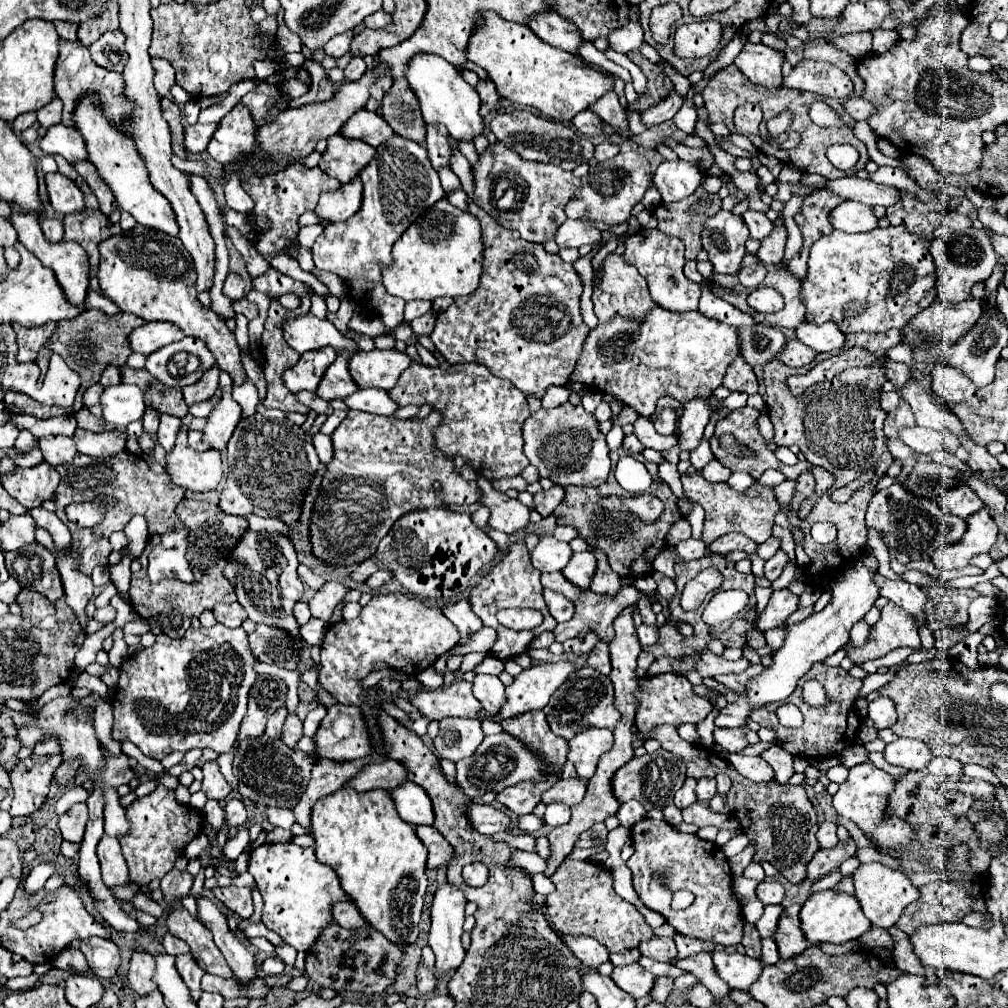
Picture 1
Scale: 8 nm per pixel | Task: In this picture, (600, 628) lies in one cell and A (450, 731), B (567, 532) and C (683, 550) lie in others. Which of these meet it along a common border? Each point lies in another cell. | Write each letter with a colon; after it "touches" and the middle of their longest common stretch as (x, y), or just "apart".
A: apart
B: apart
C: apart

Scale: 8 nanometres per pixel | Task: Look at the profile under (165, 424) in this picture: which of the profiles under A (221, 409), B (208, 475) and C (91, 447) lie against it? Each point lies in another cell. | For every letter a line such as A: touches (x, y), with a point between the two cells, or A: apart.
A: apart
B: touches (174, 440)
C: apart

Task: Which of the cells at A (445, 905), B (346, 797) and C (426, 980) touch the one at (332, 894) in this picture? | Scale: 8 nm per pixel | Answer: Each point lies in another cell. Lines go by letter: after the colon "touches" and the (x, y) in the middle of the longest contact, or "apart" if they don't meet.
A: apart
B: touches (334, 872)
C: apart

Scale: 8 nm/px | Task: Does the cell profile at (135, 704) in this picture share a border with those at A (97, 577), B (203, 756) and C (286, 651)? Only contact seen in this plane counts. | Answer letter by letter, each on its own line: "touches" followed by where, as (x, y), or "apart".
A: apart
B: touches (203, 748)
C: touches (250, 647)

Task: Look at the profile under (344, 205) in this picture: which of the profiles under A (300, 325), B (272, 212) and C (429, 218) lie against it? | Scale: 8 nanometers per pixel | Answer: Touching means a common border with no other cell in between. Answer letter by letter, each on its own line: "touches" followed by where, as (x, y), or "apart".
A: apart
B: touches (323, 192)
C: apart

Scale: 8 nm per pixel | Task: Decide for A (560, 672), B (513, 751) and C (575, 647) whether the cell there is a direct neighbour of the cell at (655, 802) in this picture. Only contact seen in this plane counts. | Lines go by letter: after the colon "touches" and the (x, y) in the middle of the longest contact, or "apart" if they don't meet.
A: apart
B: apart
C: apart

